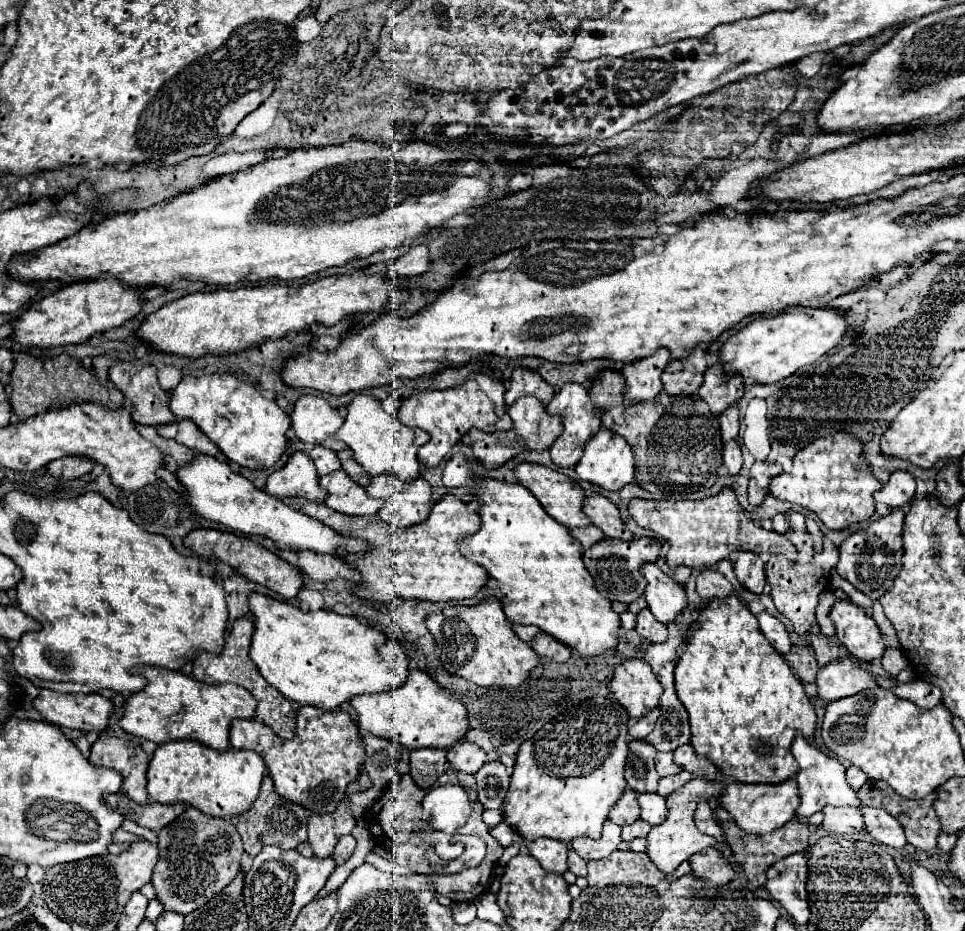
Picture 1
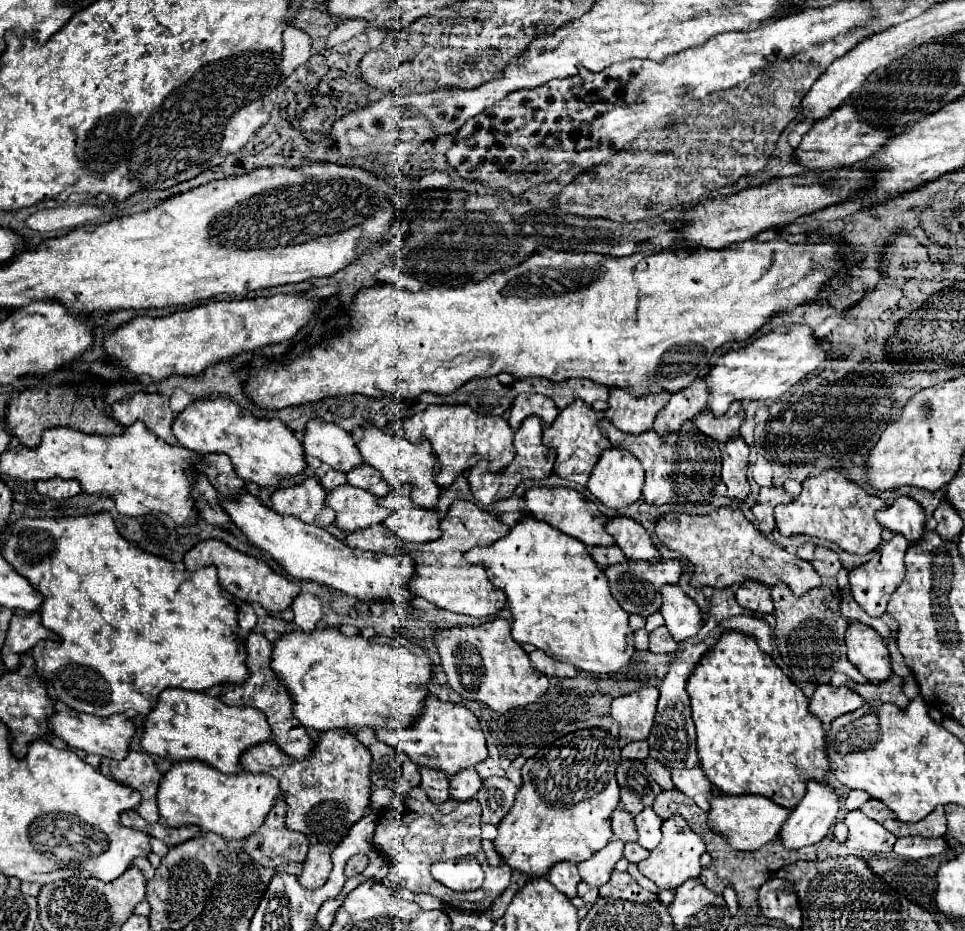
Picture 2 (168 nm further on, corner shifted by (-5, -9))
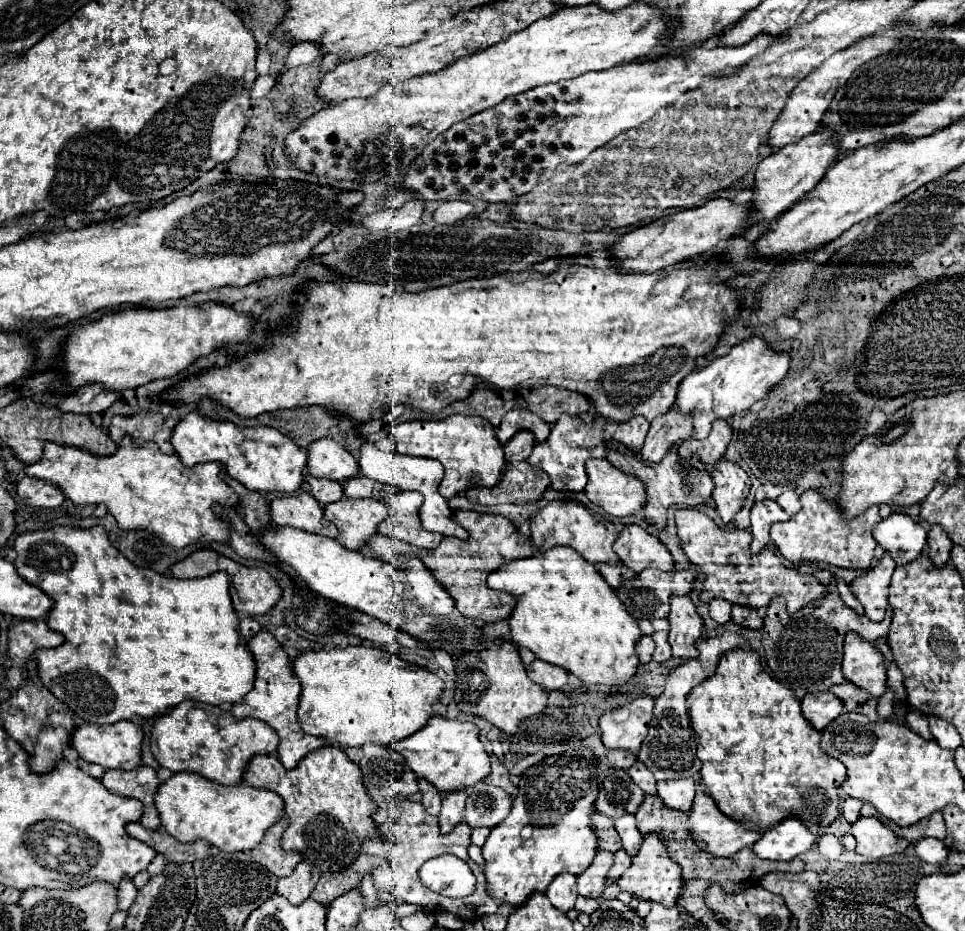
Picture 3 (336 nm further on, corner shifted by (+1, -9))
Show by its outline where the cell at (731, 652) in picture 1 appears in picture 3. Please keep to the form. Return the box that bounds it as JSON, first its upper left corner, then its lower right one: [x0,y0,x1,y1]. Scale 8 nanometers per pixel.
[687,648,847,832]

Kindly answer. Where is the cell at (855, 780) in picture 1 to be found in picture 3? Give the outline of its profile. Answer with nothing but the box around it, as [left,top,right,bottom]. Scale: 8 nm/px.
[843,798,863,824]

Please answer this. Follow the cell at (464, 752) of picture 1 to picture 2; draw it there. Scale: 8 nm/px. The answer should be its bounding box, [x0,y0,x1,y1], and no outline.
[449,768,483,800]

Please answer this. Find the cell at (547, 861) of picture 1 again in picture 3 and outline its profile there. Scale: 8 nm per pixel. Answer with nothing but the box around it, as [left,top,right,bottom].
[547,874,577,912]

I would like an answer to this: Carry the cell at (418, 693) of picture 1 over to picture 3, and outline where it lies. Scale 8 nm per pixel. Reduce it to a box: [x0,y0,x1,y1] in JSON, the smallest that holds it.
[393,716,491,794]

